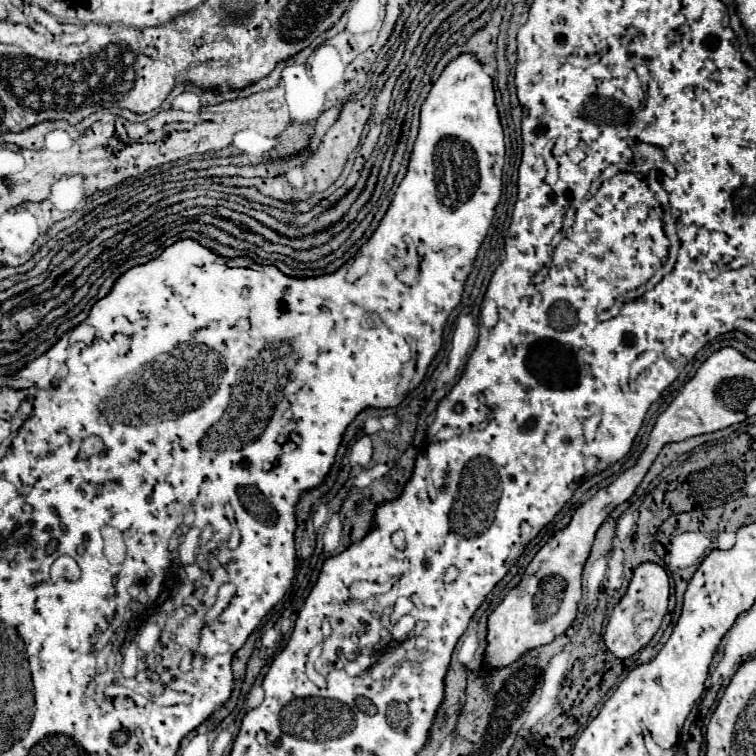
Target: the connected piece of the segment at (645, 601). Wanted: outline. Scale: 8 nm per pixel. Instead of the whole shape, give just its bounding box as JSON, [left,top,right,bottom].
[604,563,670,659]

